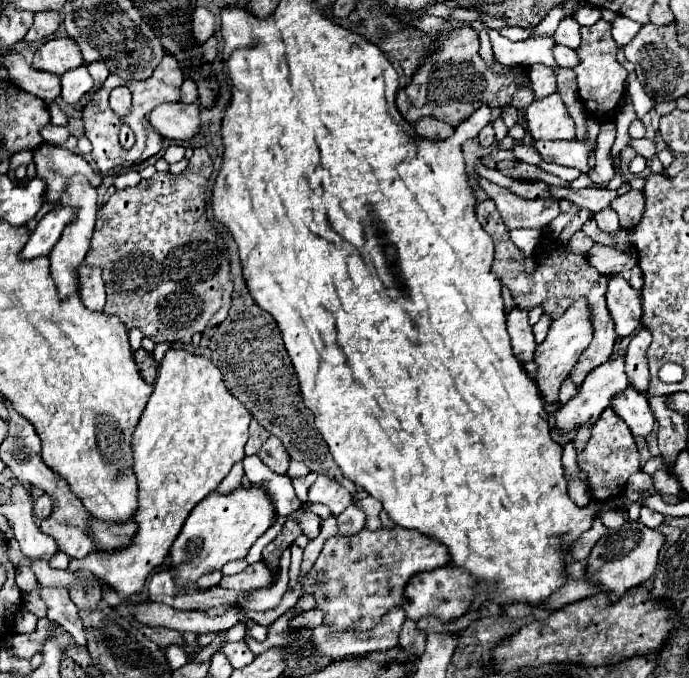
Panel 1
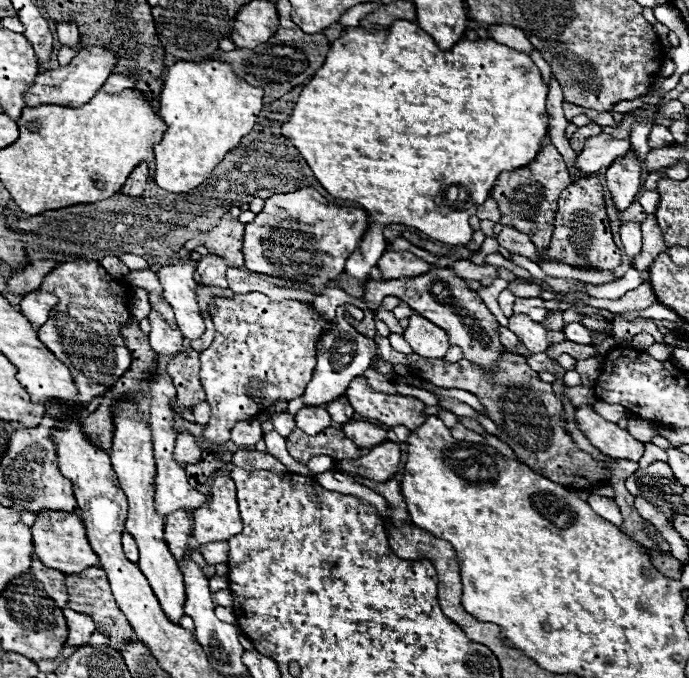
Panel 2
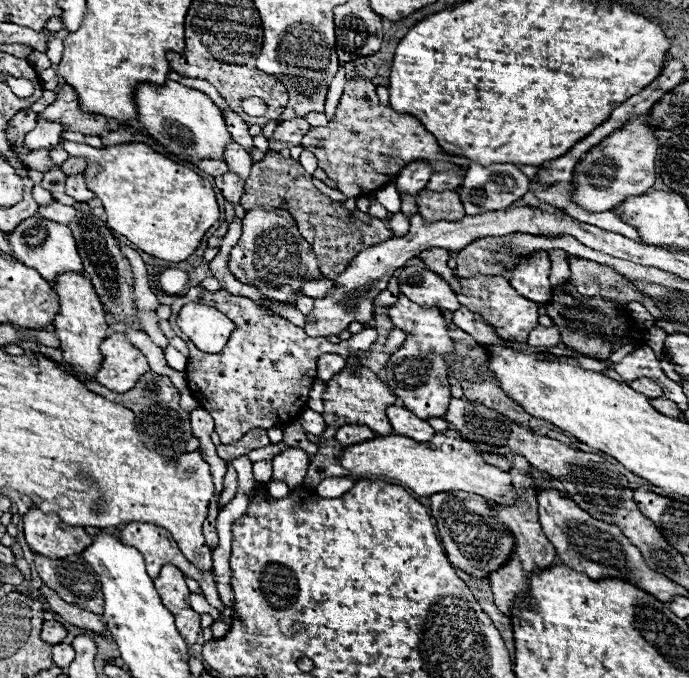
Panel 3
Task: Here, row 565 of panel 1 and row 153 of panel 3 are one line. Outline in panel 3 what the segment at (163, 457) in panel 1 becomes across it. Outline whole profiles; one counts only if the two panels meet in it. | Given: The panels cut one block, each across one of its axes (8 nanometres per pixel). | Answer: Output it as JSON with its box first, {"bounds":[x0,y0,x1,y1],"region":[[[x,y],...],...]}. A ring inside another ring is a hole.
{"bounds":[80,142,220,262],"region":[[[126,142],[118,146],[106,146],[106,148],[92,148],[92,146],[82,144],[80,156],[84,156],[88,162],[86,172],[84,172],[86,186],[88,190],[96,194],[96,198],[102,200],[106,216],[108,216],[106,220],[108,228],[126,236],[132,244],[138,246],[138,250],[150,256],[156,256],[166,262],[186,260],[190,254],[194,254],[206,230],[220,218],[212,184],[206,178],[198,176],[194,170],[172,162],[160,152],[154,152],[146,144]]]}

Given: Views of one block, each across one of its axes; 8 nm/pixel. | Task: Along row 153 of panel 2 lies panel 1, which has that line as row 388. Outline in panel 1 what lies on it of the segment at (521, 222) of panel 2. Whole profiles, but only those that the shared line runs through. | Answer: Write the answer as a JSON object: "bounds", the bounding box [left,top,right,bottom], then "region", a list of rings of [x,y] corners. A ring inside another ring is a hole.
{"bounds":[534,298,594,404],"region":[[[578,298],[560,318],[556,318],[552,322],[546,340],[542,344],[538,344],[536,354],[534,354],[534,360],[538,364],[536,384],[538,384],[538,390],[540,390],[546,404],[552,404],[552,402],[558,400],[560,382],[570,374],[576,360],[586,350],[586,346],[590,344],[592,338],[594,338],[594,326],[592,326],[592,320],[590,320],[590,310],[588,310],[588,304],[586,304],[586,298]]]}

